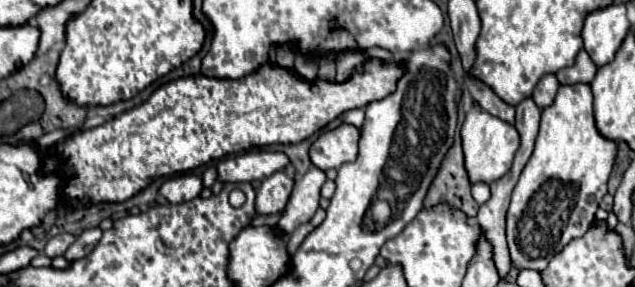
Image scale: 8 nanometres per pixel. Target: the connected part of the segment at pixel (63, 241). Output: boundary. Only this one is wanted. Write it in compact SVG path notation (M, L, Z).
M58 234L58 236L54 236L48 244L46 244L46 248L44 248L44 254L48 256L48 258L56 258L56 256L64 256L64 252L70 248L70 244L74 242L74 236L72 234Z

